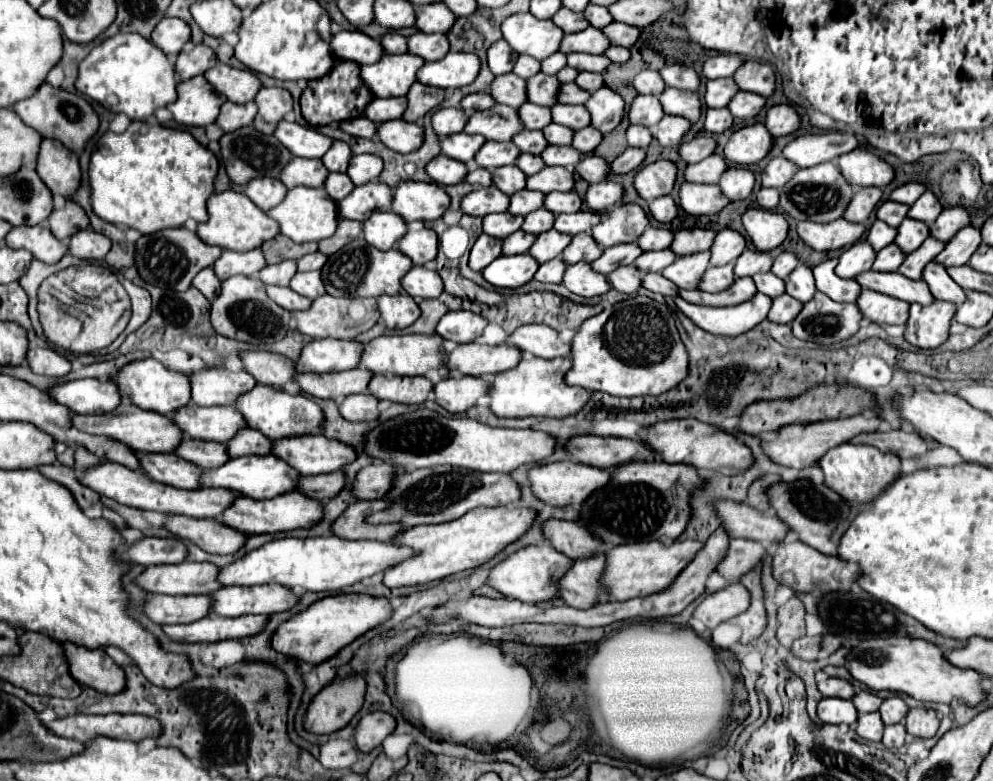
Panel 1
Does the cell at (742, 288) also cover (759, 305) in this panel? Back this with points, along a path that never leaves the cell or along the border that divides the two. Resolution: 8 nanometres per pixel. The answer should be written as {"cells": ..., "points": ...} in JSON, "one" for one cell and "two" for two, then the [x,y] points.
{"cells":"two","points":[[678,294],[689,303],[711,307],[726,307],[744,303],[752,299],[758,292]]}

